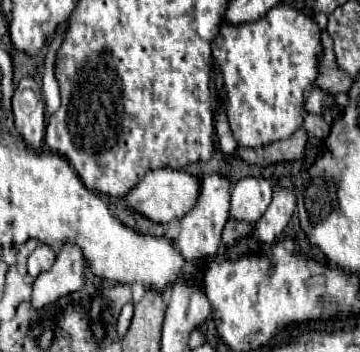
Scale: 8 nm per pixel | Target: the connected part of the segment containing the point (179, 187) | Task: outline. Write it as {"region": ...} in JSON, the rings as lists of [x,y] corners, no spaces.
{"region":[[[165,166],[165,168],[149,170],[143,176],[143,180],[123,198],[129,206],[133,206],[137,212],[151,218],[153,222],[169,224],[171,220],[181,220],[195,206],[195,200],[199,196],[199,186],[201,186],[201,182],[197,176],[193,176],[185,170],[175,170],[175,168]]]}

